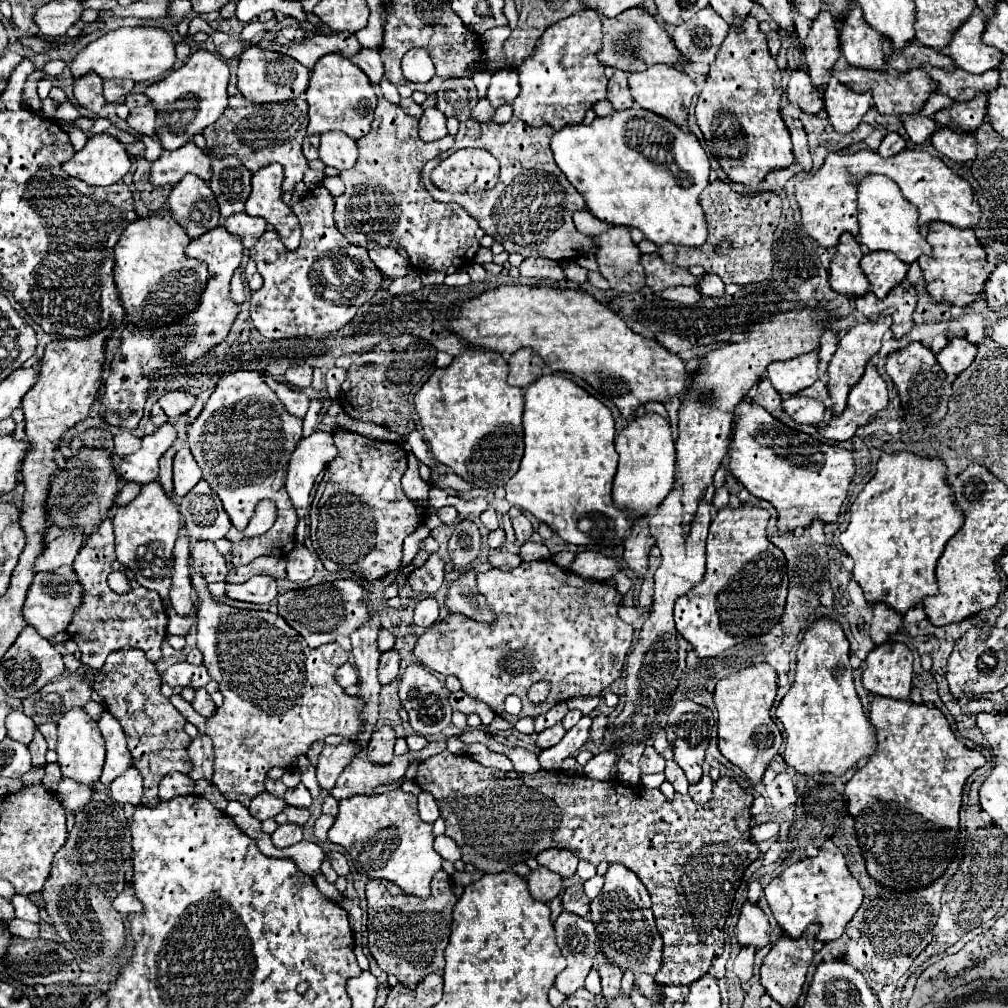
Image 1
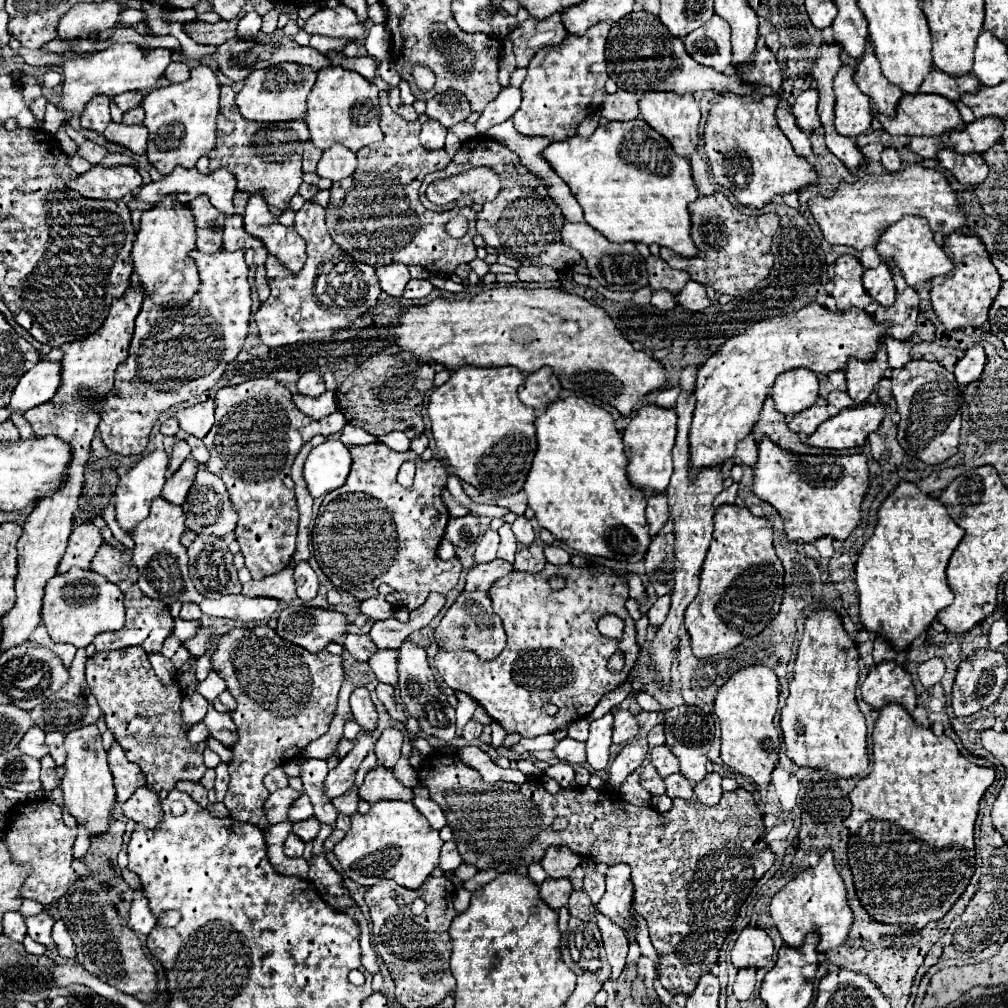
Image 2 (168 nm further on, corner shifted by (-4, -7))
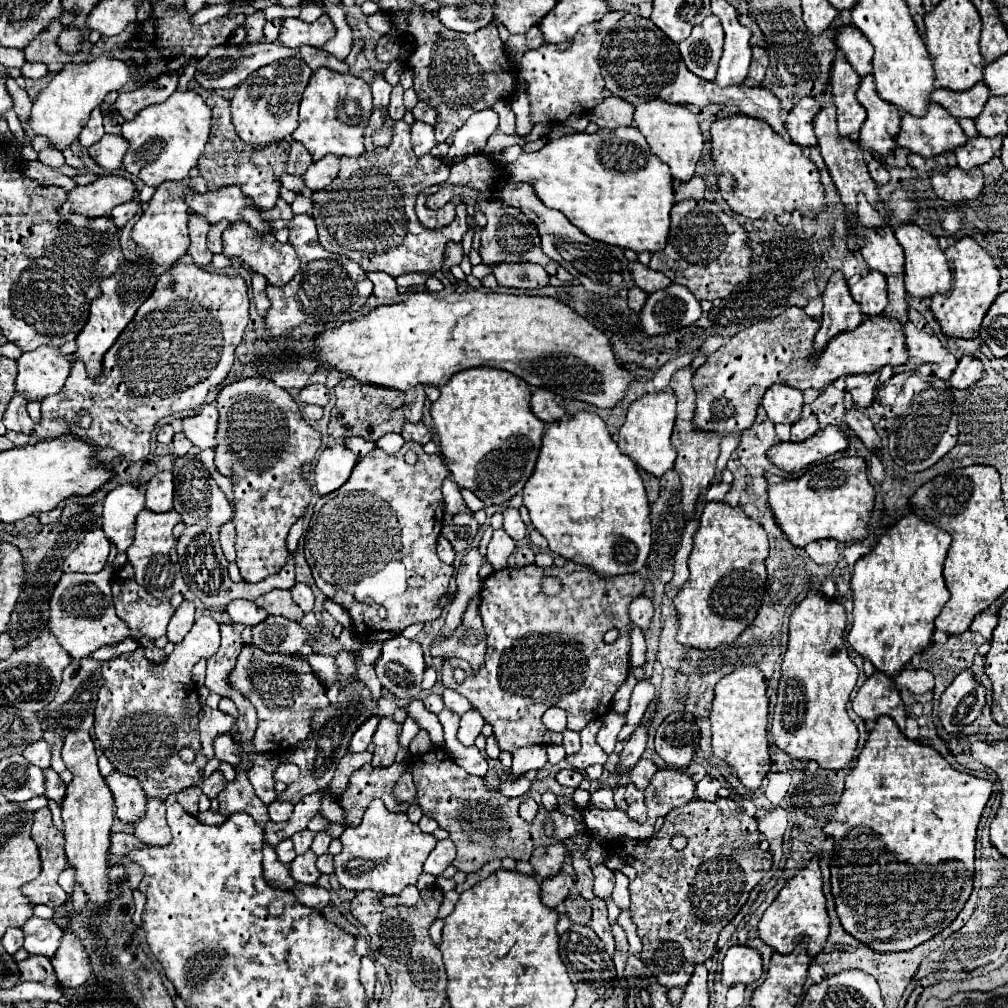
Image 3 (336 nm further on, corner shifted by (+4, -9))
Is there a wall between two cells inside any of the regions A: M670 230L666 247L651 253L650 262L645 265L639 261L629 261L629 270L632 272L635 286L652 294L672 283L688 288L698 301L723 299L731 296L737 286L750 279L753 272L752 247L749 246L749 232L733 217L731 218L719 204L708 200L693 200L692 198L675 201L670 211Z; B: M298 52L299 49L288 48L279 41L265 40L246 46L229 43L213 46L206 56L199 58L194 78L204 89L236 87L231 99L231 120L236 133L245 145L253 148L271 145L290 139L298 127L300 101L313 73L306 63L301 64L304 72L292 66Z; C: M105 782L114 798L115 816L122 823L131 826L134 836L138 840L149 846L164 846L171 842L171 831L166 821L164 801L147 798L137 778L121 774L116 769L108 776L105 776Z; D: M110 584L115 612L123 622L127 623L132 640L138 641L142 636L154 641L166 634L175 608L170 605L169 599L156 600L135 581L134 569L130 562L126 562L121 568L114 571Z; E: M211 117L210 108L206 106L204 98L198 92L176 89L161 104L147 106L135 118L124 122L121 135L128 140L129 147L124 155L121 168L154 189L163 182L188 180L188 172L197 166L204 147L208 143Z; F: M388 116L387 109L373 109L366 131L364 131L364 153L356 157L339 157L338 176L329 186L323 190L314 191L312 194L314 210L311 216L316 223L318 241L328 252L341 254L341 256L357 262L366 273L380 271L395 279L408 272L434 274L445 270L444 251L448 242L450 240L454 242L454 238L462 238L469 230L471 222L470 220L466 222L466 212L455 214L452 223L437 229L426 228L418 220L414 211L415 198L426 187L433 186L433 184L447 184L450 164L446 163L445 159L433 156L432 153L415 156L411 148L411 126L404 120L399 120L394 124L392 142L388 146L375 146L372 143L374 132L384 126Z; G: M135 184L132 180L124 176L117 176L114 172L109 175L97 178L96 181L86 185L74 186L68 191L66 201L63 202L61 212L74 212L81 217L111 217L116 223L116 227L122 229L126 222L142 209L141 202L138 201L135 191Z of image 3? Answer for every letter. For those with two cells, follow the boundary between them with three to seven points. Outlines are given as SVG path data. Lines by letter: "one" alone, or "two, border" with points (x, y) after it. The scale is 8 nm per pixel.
A: two, border (647, 265), (663, 272), (673, 282)
B: two, border (293, 59), (283, 58), (258, 67), (236, 87)
C: two, border (147, 798), (143, 815), (131, 827)
D: one
E: one
F: one
G: two, border (136, 198), (119, 203), (110, 212), (111, 216)

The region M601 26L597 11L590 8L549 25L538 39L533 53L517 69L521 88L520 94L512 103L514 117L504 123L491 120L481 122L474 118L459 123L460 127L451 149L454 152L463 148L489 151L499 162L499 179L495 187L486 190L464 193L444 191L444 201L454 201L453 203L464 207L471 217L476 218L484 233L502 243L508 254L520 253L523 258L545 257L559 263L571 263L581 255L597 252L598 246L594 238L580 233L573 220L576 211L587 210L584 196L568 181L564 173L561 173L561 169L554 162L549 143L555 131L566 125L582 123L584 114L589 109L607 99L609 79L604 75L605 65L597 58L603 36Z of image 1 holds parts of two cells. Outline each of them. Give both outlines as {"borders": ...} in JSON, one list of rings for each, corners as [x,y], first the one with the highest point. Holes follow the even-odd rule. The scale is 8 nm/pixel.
{"borders":[[[[586,8],[547,27],[534,46],[533,53],[517,69],[521,88],[520,94],[512,103],[515,118],[532,126],[547,124],[558,131],[566,125],[582,123],[584,114],[589,109],[607,99],[609,79],[604,75],[605,65],[597,58],[603,36],[601,26],[601,18],[598,17],[597,11]]],[[[474,118],[460,122],[458,133],[455,136],[455,151],[463,148],[480,148],[492,153],[499,162],[499,179],[495,187],[476,192],[449,193],[444,191],[444,201],[454,201],[466,209],[466,212],[475,217],[479,227],[486,235],[494,237],[495,241],[502,243],[508,254],[520,253],[523,258],[545,257],[559,263],[573,262],[581,255],[596,253],[598,246],[594,238],[583,235],[576,229],[573,215],[576,211],[585,211],[587,206],[584,196],[576,190],[568,178],[561,173],[554,162],[553,152],[550,147],[550,138],[554,136],[553,126],[527,125],[518,118],[511,118],[504,123],[494,121],[481,122]]]]}

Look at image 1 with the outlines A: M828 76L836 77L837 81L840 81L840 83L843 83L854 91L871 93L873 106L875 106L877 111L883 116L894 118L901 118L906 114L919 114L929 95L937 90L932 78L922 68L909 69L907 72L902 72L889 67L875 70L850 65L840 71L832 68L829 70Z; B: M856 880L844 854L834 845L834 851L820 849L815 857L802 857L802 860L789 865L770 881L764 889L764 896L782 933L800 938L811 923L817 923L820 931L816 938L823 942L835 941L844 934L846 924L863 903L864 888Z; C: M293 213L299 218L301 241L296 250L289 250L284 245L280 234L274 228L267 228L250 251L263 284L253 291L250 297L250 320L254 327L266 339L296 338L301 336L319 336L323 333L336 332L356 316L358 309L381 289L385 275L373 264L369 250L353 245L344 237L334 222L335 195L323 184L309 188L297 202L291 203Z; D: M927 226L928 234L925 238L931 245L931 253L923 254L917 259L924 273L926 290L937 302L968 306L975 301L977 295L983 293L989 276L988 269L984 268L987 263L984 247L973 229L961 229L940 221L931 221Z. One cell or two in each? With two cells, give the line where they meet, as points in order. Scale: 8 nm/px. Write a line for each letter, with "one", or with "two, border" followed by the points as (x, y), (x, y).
A: one
B: one
C: one
D: one

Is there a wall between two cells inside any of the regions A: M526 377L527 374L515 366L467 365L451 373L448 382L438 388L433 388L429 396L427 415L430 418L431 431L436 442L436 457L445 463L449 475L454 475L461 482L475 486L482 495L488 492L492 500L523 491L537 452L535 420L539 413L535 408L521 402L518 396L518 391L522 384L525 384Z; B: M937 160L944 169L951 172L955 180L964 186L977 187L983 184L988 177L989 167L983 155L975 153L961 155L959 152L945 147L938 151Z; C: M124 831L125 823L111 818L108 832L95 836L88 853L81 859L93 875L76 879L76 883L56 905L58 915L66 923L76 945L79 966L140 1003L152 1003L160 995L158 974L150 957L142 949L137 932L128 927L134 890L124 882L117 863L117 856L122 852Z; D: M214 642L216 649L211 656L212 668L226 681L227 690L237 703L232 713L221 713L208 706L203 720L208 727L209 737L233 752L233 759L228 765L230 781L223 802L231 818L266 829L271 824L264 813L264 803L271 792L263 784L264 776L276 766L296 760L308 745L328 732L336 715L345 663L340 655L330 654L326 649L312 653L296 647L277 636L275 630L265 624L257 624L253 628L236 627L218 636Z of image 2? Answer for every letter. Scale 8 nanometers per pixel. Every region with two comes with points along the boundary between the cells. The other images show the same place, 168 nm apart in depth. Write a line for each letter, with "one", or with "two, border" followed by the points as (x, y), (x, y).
A: one
B: one
C: one
D: two, border (231, 713), (230, 717), (237, 733), (237, 742), (231, 749)

